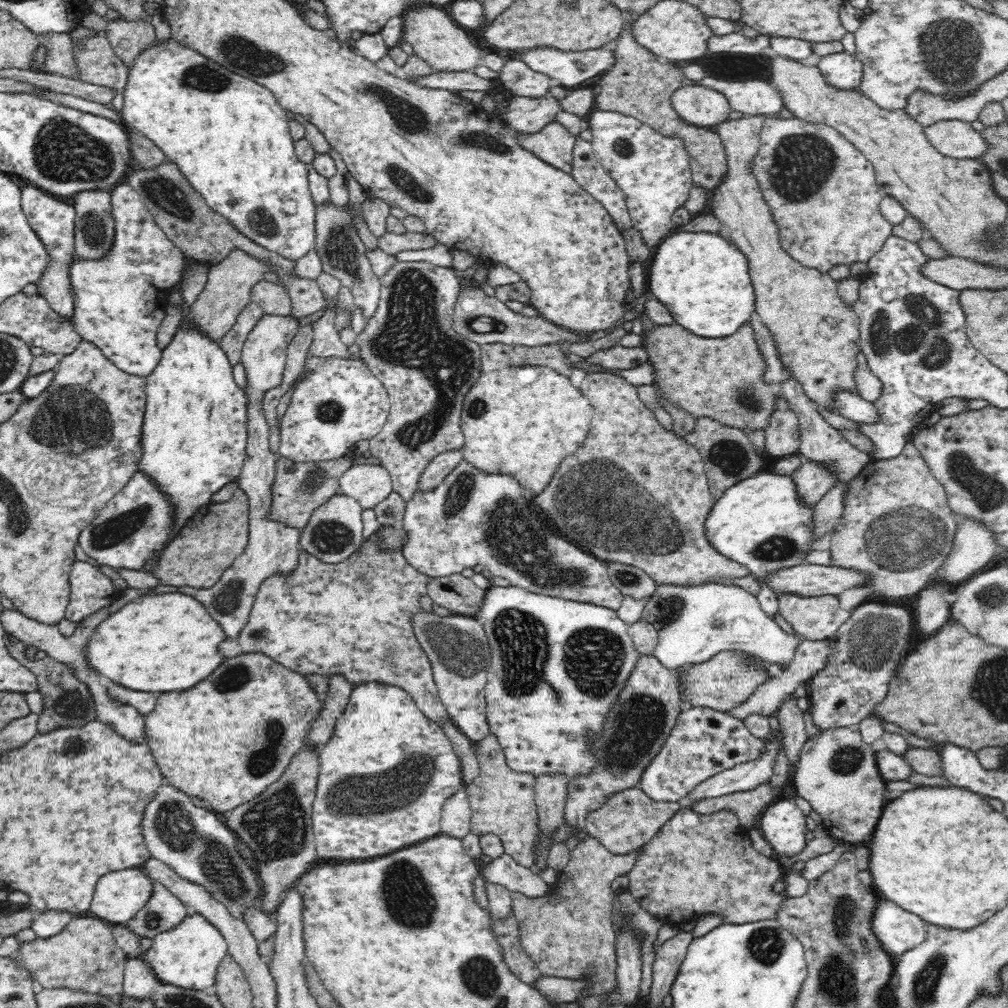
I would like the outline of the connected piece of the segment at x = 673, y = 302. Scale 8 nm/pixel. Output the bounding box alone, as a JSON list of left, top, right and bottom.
[647,232,755,338]

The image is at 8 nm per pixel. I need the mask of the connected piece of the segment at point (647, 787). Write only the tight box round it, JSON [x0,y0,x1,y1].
[637,707,764,802]

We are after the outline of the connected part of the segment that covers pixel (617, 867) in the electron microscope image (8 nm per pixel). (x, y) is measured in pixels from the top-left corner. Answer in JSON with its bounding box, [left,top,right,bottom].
[511,832,643,997]

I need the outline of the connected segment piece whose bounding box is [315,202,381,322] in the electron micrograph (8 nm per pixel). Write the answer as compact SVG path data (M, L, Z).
M332 202L329 205L317 205L315 225L315 248L322 262L322 270L341 280L341 283L350 289L354 305L361 309L366 322L368 322L377 309L381 295L381 283L379 277L372 271L366 257L365 244L353 226L352 215L348 213L346 206L338 209Z

